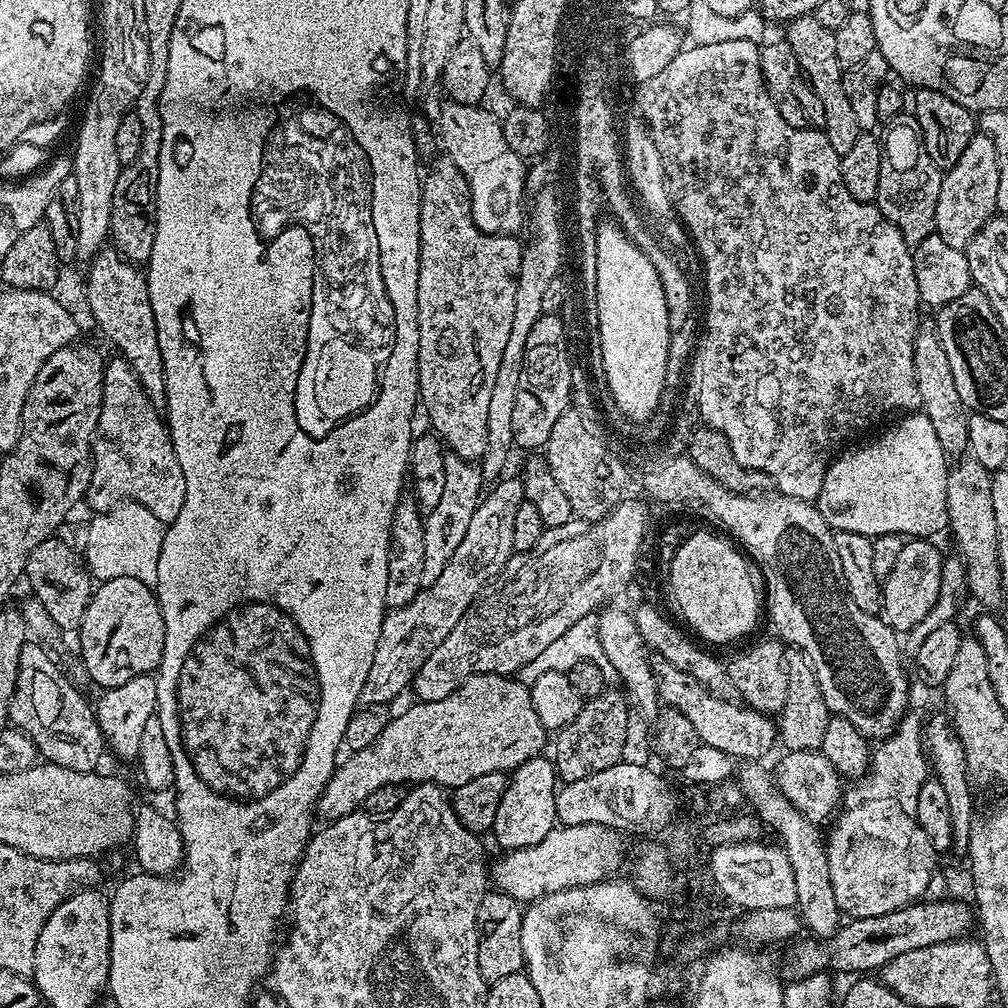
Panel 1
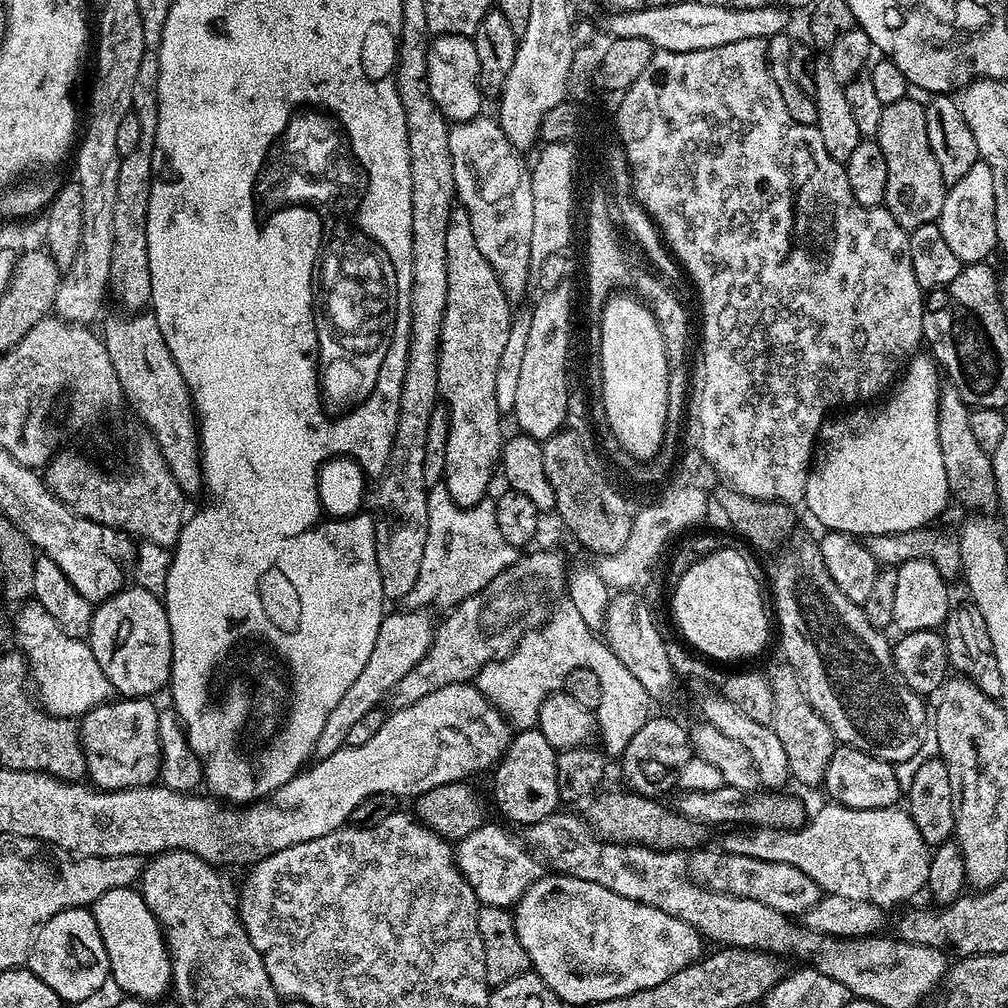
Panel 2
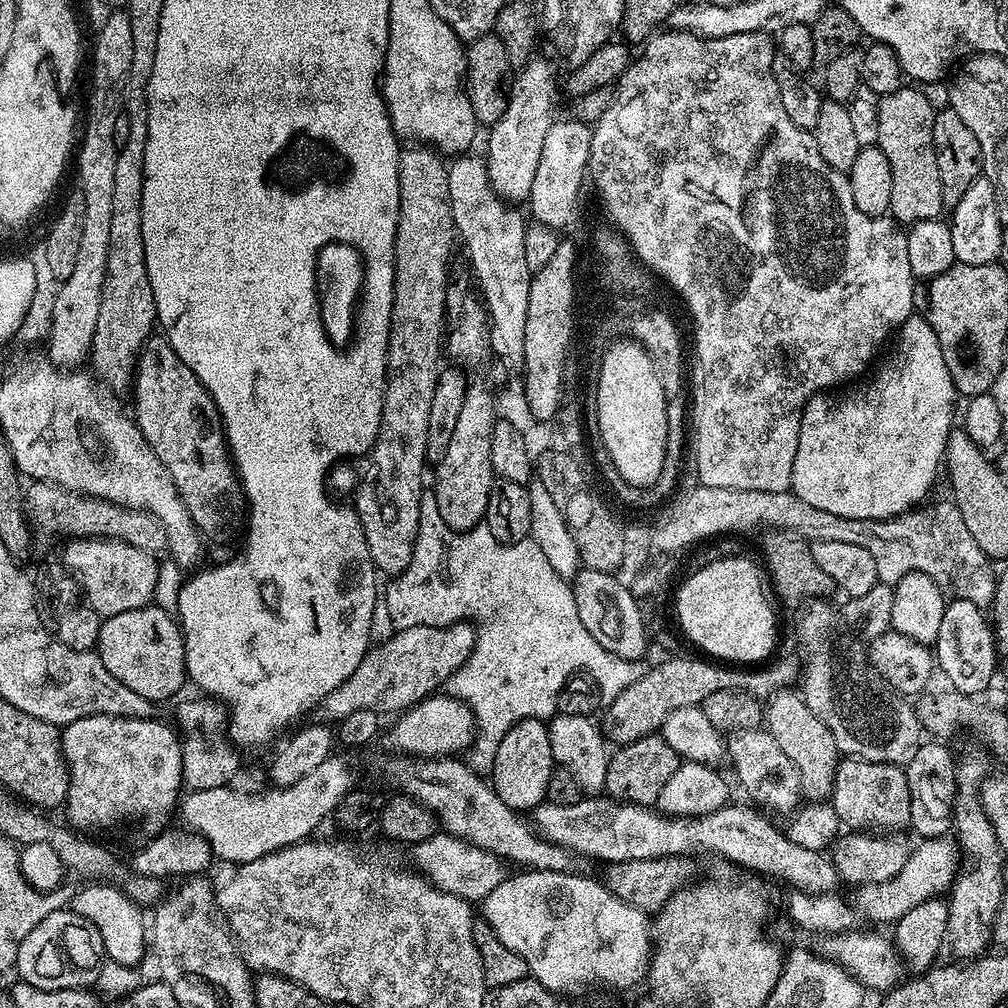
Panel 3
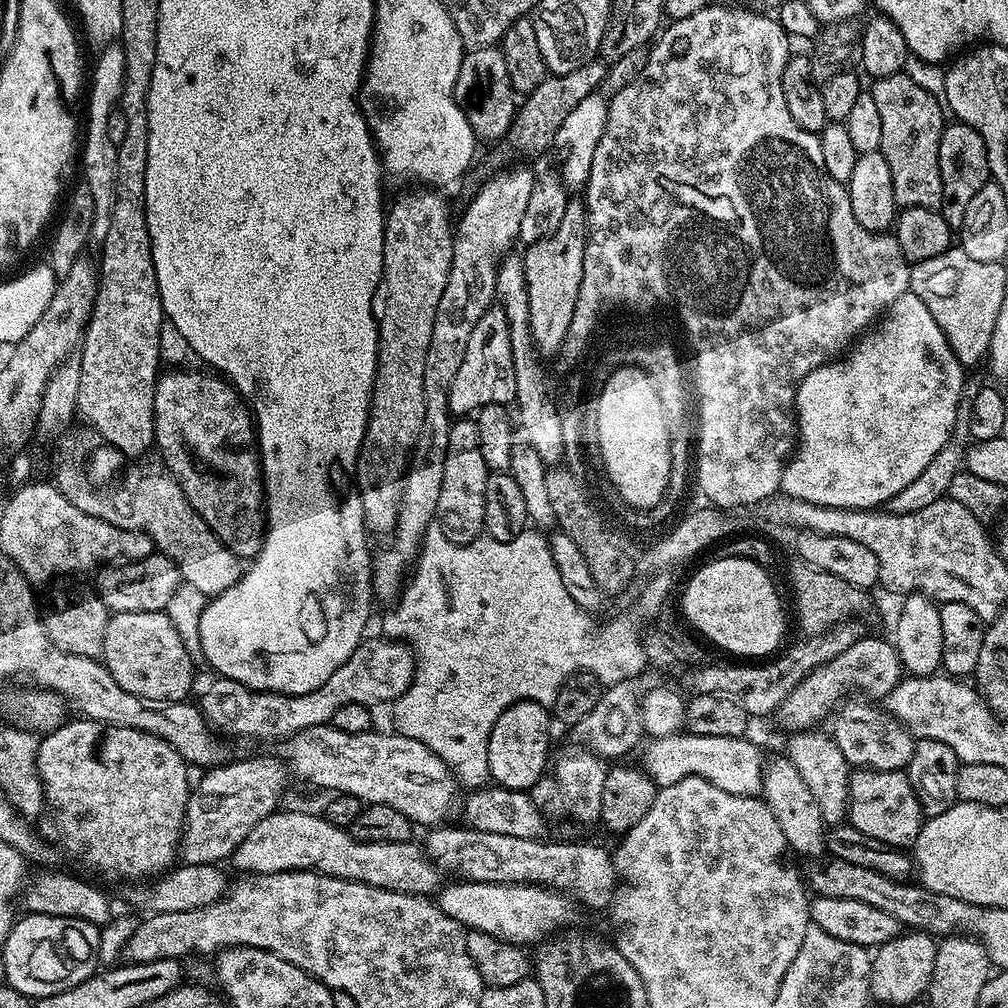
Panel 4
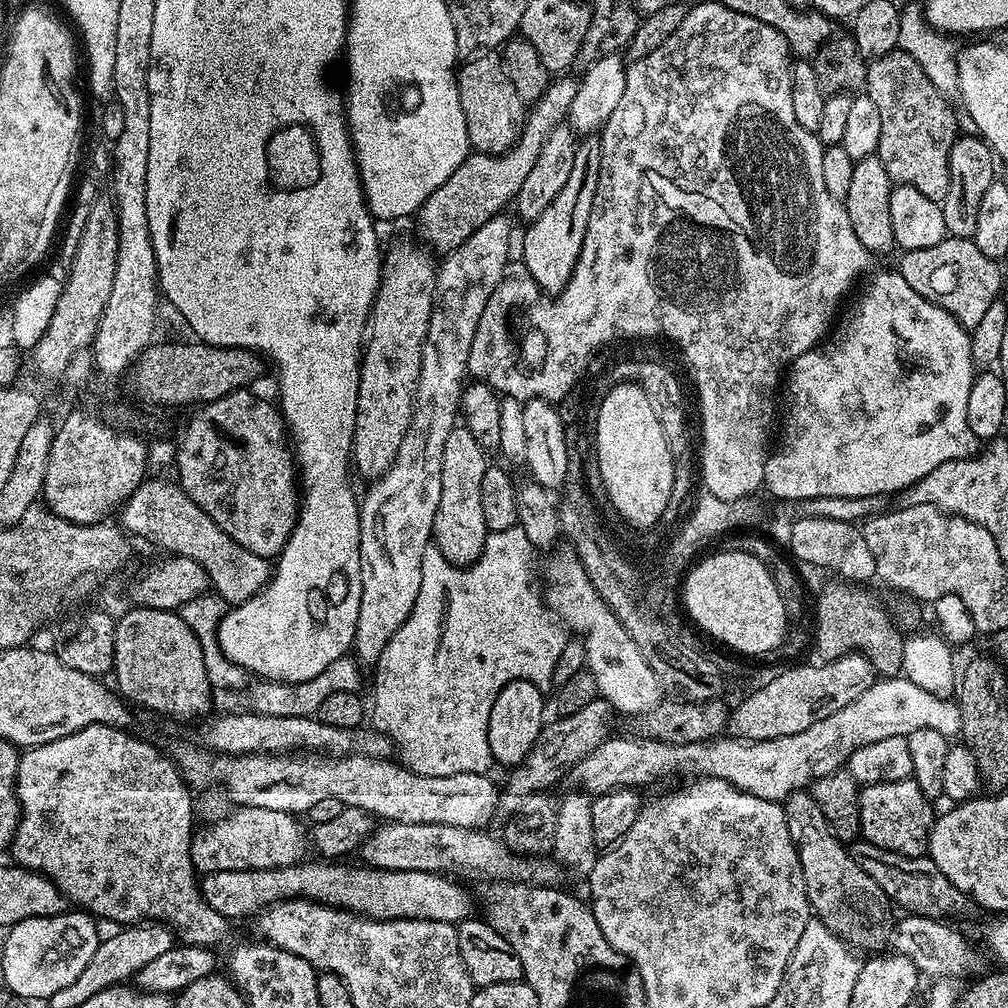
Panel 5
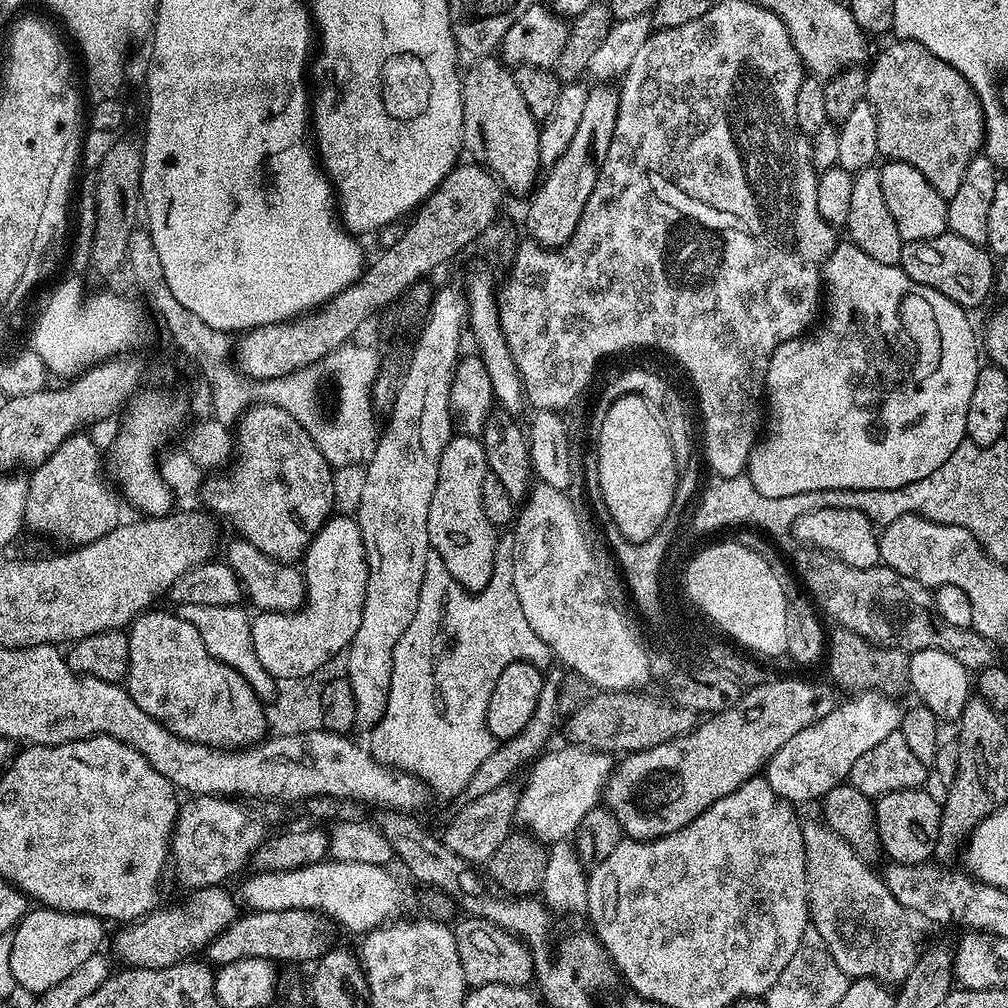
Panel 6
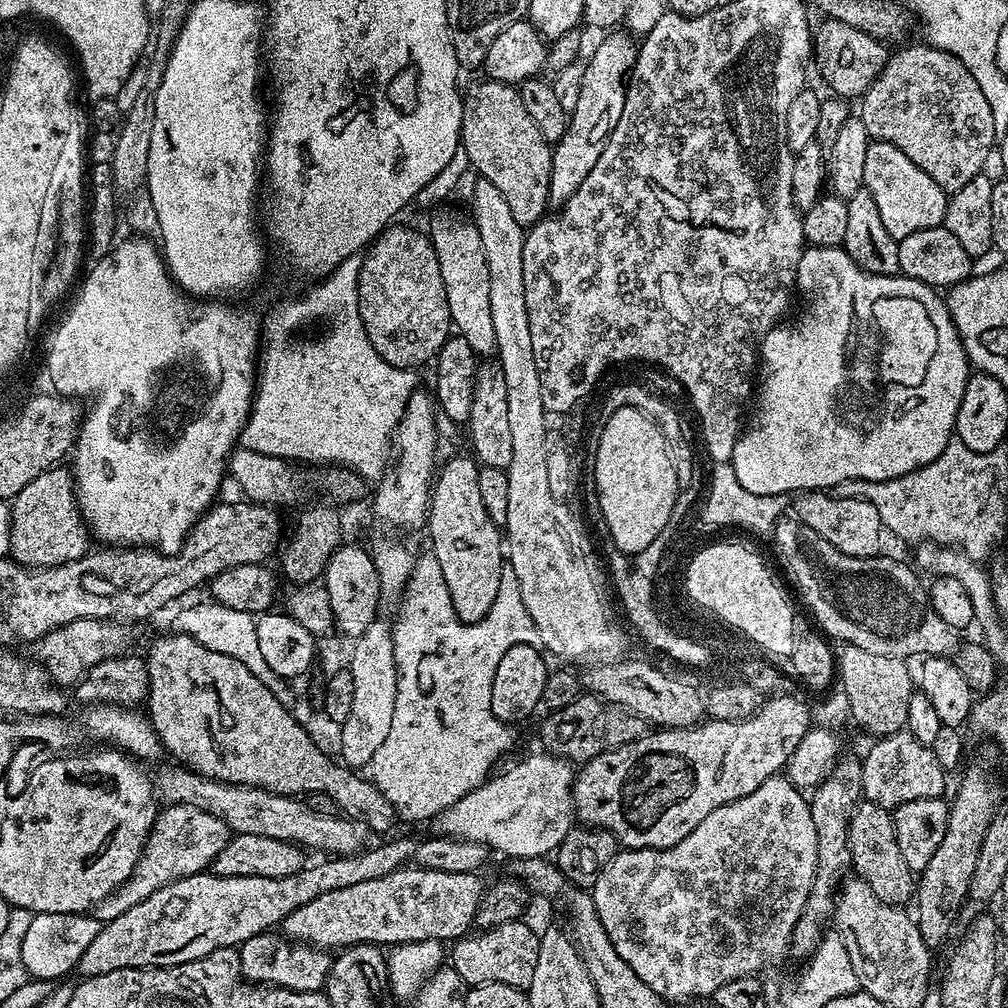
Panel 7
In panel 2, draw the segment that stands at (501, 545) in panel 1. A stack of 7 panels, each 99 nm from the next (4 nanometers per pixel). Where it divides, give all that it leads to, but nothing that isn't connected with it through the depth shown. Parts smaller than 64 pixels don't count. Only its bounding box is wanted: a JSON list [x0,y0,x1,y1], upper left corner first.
[314,610,434,760]

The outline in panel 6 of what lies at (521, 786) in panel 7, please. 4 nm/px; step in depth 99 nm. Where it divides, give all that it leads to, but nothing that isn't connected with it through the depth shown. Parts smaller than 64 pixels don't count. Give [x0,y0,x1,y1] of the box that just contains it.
[515,747,614,842]

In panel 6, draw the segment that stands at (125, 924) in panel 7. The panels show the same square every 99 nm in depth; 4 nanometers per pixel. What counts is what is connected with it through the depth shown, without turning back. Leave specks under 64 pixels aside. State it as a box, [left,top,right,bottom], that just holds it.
[114,885,237,969]

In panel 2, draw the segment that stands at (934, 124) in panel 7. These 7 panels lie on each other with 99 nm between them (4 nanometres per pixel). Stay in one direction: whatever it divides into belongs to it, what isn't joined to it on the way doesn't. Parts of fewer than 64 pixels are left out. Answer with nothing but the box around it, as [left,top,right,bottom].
[876,98,949,230]

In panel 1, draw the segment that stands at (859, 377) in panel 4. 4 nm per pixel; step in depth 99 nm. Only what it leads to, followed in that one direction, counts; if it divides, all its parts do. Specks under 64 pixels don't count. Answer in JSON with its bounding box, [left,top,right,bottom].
[814,410,949,538]

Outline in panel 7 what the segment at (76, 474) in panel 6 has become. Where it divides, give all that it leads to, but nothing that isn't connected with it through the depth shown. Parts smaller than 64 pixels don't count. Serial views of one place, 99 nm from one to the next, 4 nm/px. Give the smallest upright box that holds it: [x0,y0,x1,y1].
[10,466,90,568]

